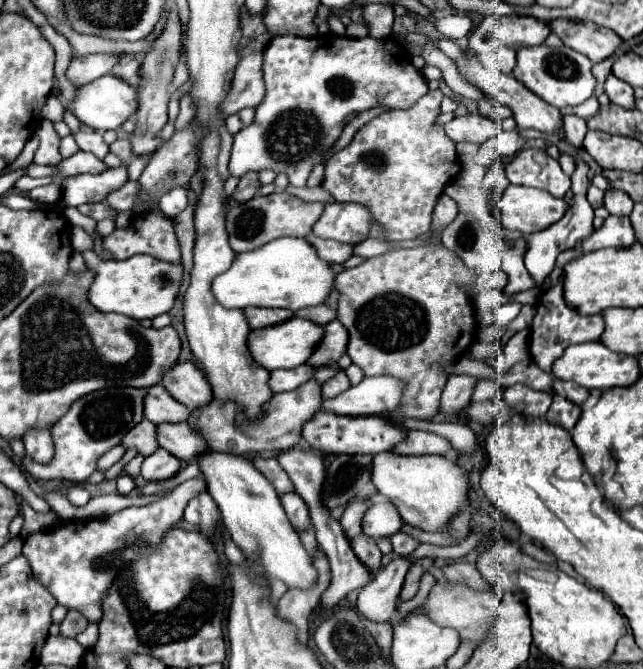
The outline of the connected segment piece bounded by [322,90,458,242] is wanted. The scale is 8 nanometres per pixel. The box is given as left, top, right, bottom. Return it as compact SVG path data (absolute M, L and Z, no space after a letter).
M440 90L428 92L420 102L408 110L388 110L366 122L352 138L352 142L342 148L338 154L332 154L324 164L322 188L328 190L338 202L358 202L372 210L372 216L384 230L384 240L412 240L420 234L430 232L432 210L444 192L444 188L456 176L456 144L444 134L444 128L438 124L440 102L444 94Z

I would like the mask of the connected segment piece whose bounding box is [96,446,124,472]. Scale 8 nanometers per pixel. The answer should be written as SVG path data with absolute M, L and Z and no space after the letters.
M114 446L112 450L108 450L100 460L98 460L98 472L106 472L112 464L116 464L120 458L124 456L124 448L122 446Z

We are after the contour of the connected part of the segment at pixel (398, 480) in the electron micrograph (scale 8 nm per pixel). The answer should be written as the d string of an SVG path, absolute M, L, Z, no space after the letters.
M390 450L374 454L372 484L378 494L388 496L406 524L428 532L444 530L468 498L468 472L446 456L400 456Z

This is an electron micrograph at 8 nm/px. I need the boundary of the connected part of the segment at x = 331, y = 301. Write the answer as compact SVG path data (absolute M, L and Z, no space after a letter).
M332 290L332 294L328 296L328 302L324 302L322 306L312 306L308 310L300 310L296 312L296 316L300 318L308 318L320 326L326 326L328 322L336 320L336 314L338 314L338 298L340 298L340 292L338 290Z

